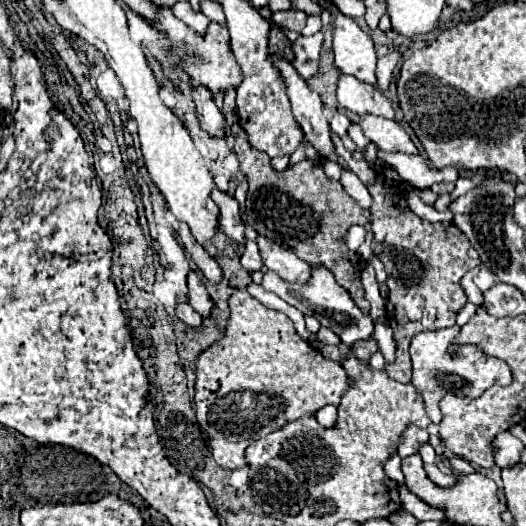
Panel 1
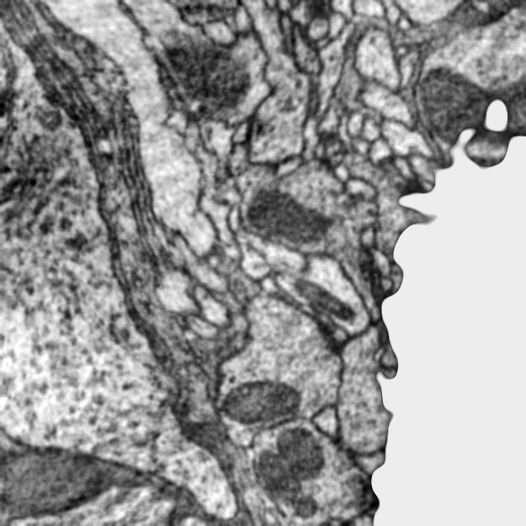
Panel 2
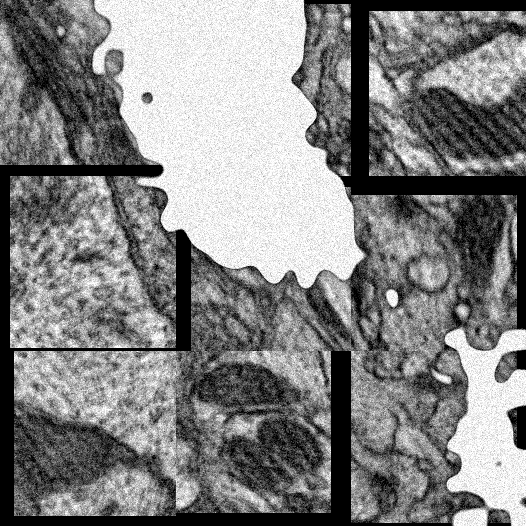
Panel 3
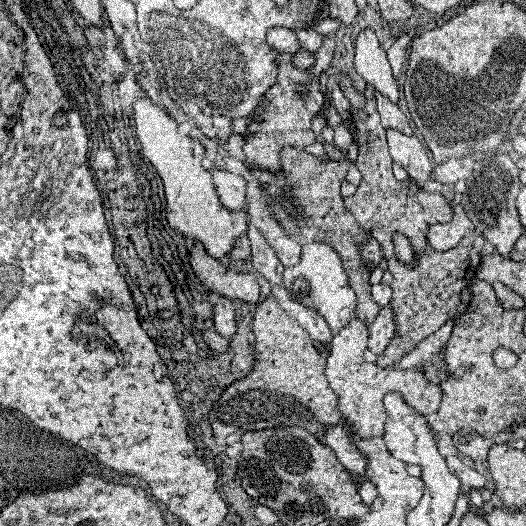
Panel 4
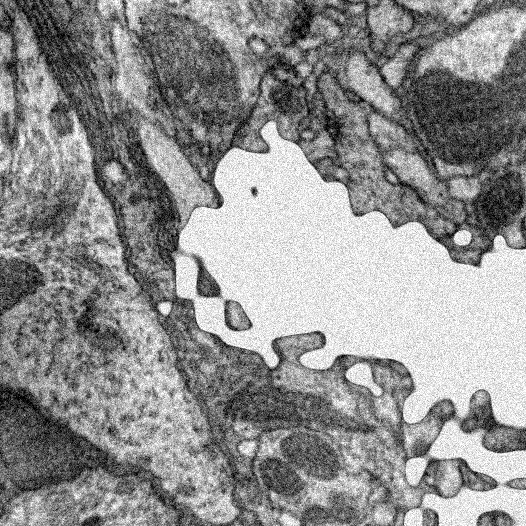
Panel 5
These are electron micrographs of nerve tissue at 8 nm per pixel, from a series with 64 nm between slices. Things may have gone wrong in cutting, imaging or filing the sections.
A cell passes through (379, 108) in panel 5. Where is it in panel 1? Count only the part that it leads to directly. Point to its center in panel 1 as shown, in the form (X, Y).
(356, 55)

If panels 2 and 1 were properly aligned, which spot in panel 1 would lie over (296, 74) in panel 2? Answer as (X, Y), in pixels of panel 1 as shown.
(274, 65)

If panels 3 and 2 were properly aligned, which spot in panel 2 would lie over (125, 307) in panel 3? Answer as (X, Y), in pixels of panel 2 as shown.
(112, 313)

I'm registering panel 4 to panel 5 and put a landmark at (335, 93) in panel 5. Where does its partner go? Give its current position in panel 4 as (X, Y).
(352, 80)

